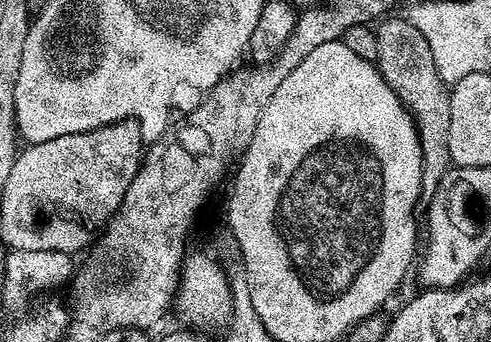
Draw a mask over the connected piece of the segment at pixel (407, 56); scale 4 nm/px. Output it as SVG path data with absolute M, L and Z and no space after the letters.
M387 17L374 28L377 37L378 62L380 73L385 77L389 89L407 106L407 112L415 119L419 130L423 161L421 163L421 185L423 195L431 196L437 189L441 177L451 166L449 157L449 101L451 92L448 84L438 75L434 65L432 50L420 29L407 17L391 19Z

